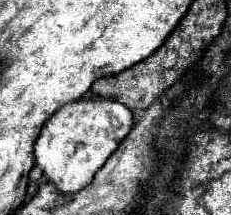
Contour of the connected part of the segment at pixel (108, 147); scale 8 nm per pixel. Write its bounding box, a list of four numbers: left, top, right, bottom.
[35,99,133,193]

